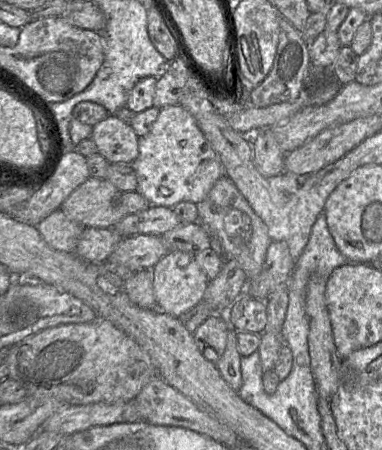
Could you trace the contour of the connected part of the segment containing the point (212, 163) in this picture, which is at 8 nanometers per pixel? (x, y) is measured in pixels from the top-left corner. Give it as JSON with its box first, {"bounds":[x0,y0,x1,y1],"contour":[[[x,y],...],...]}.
{"bounds":[131,105,226,208],"contour":[[[180,105],[160,109],[150,131],[138,138],[138,152],[138,157],[131,164],[138,182],[136,192],[141,194],[150,206],[172,208],[182,201],[198,204],[206,198],[214,183],[226,175],[218,155],[206,140],[194,117]]]}

